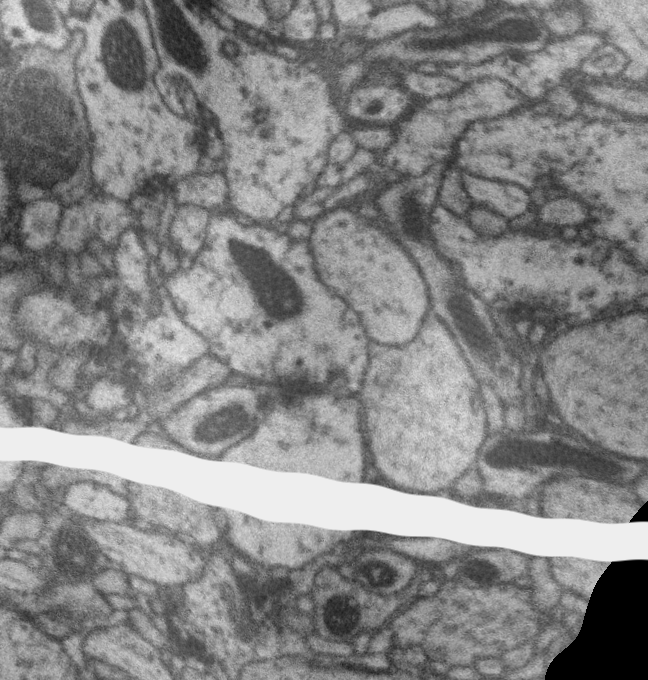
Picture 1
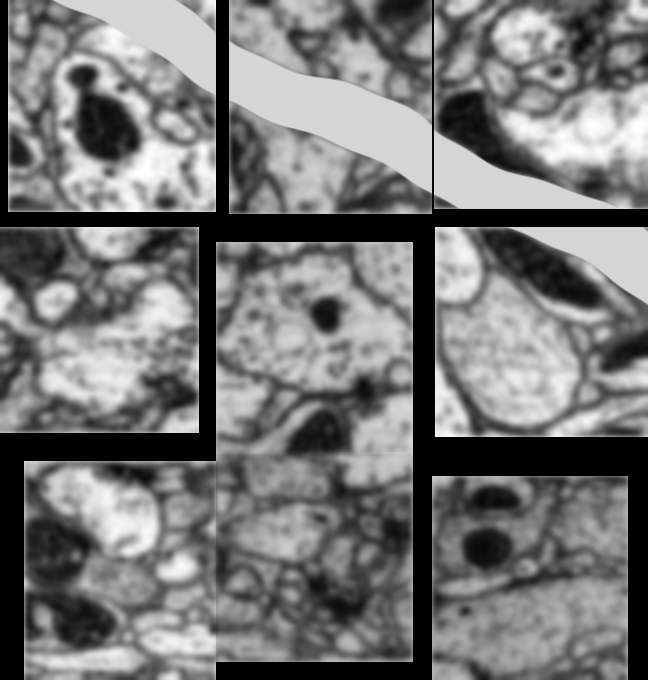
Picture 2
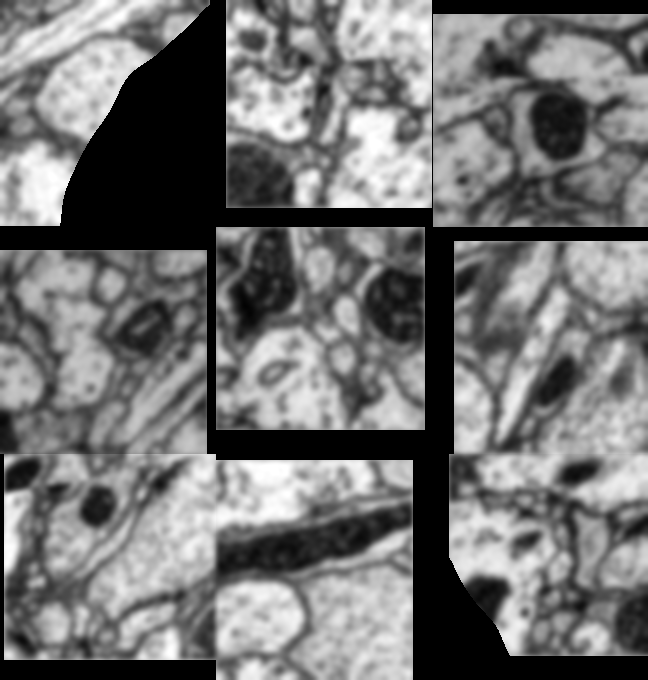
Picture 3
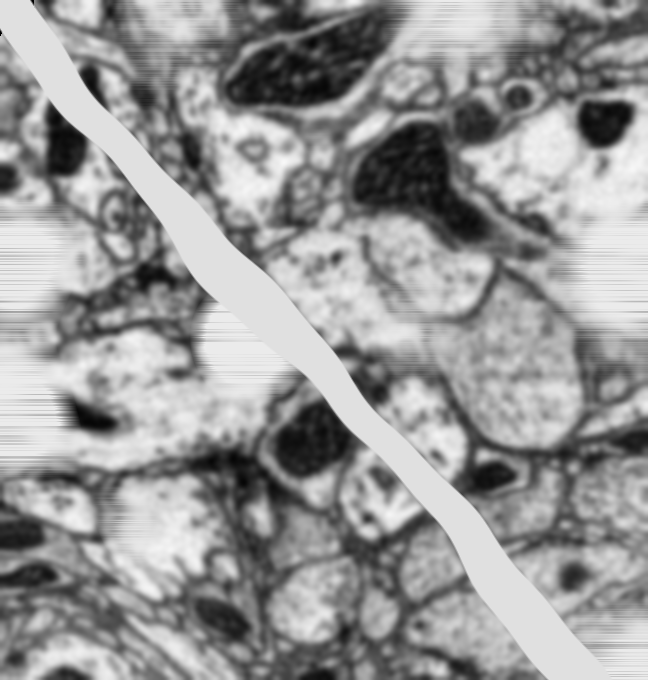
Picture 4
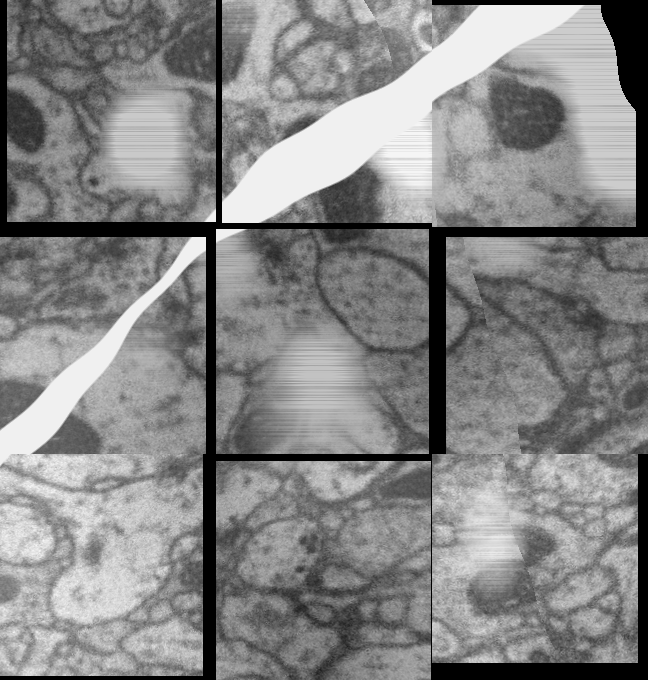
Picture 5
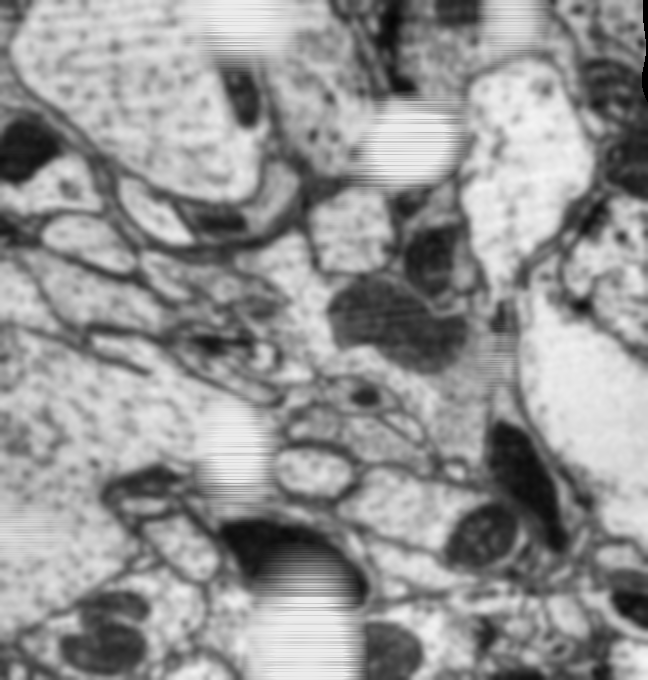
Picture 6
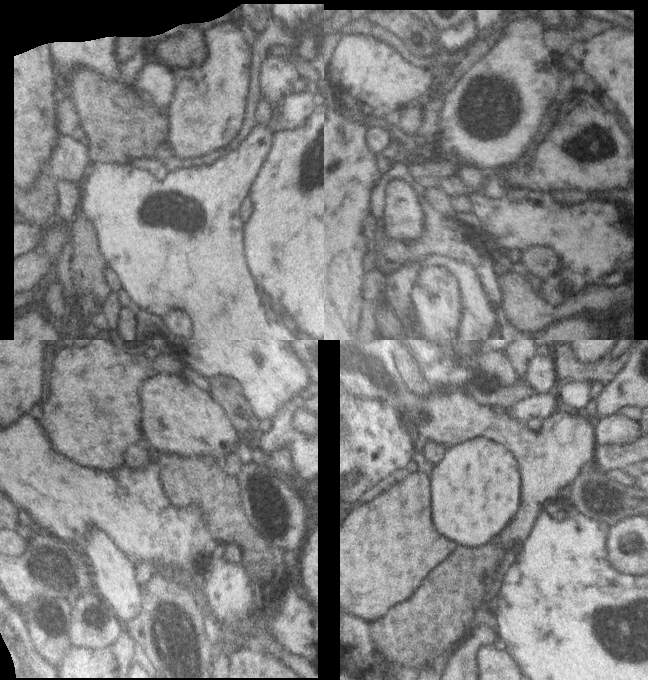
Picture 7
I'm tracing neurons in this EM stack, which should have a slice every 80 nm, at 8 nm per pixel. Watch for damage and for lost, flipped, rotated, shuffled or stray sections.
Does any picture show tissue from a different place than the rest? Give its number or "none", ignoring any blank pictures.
6

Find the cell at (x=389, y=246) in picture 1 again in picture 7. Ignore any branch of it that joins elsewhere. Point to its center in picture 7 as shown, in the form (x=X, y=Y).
(x=477, y=489)

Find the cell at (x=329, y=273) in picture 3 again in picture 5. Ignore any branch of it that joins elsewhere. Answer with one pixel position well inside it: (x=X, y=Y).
(x=310, y=64)

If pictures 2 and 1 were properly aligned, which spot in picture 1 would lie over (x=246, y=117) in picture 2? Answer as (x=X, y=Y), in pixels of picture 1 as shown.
(x=222, y=119)

